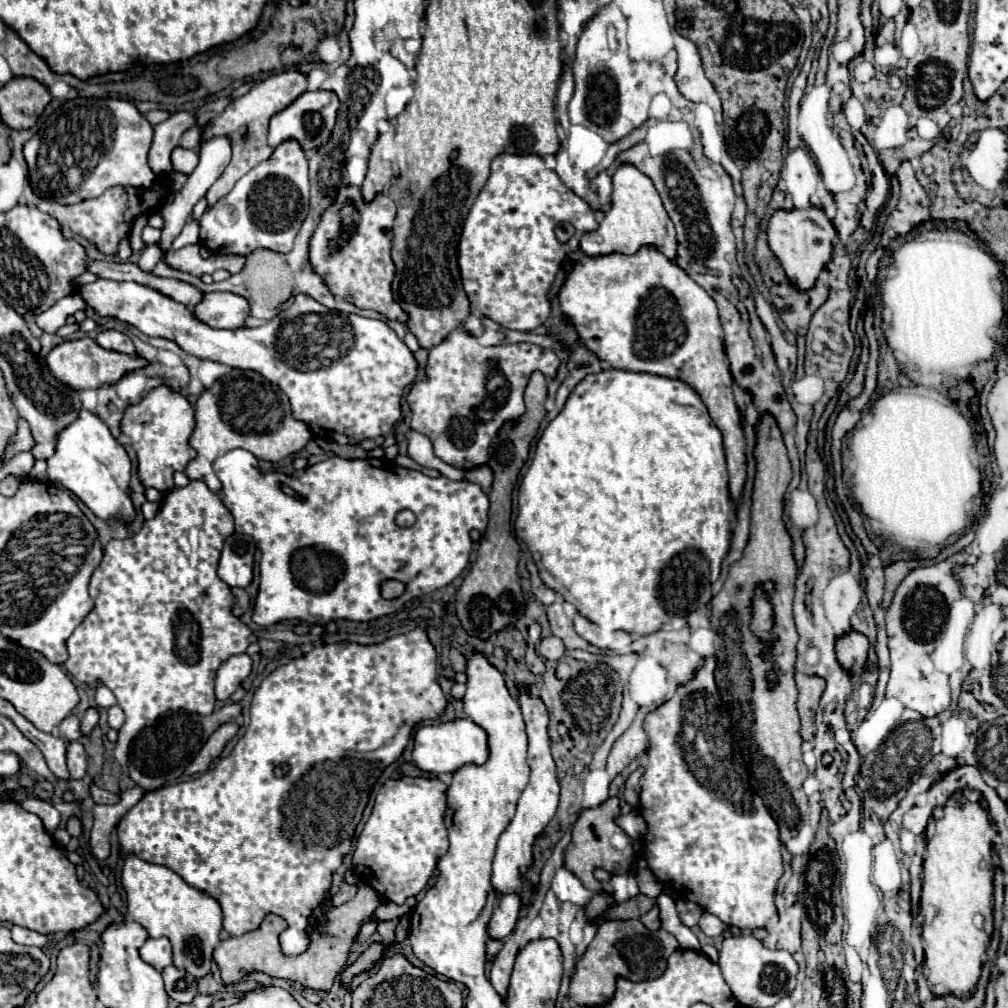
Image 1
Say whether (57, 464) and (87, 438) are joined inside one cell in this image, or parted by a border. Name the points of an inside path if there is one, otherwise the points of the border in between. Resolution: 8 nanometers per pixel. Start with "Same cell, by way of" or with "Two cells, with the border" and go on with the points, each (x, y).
Same cell, by way of (75, 448)

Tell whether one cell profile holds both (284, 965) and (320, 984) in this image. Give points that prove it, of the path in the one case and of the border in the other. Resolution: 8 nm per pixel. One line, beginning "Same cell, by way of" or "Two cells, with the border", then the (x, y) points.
Same cell, by way of (312, 974)

